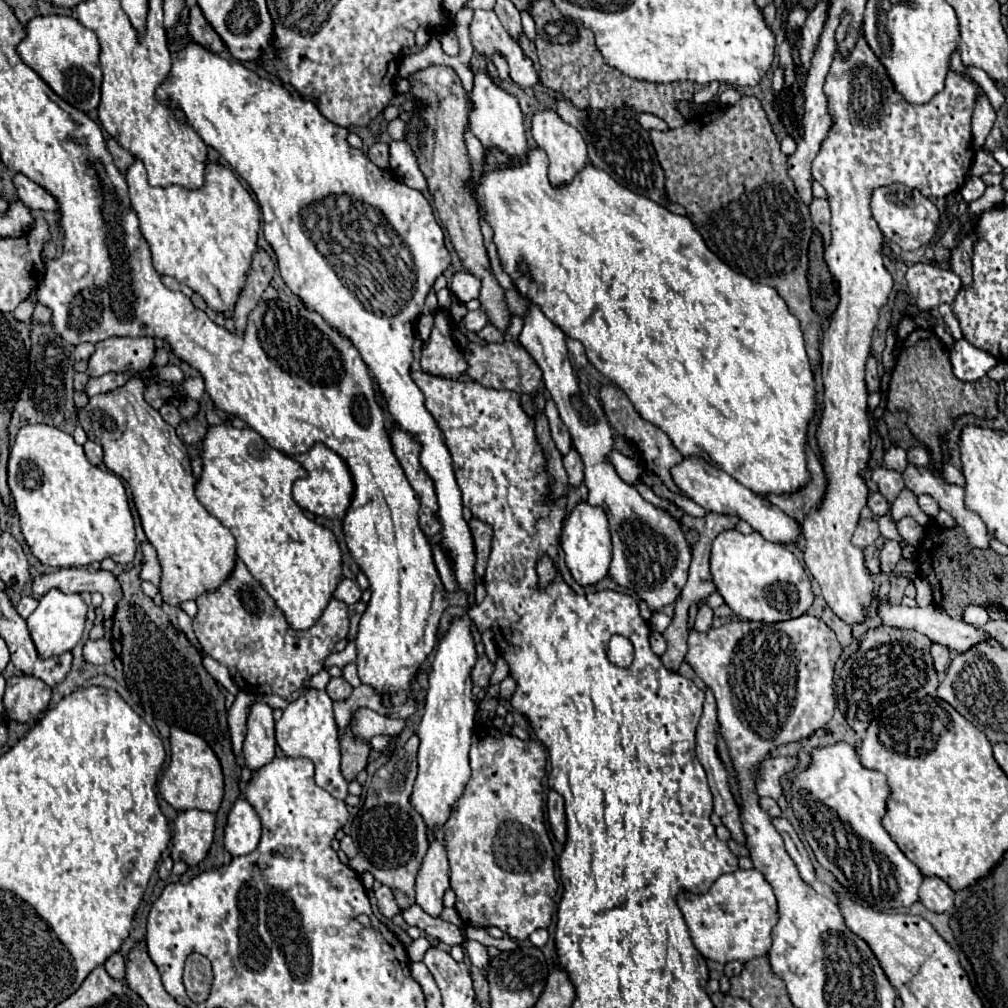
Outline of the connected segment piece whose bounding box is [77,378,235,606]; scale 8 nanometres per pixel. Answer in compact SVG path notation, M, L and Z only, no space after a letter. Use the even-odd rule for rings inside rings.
M131 378L127 384L89 398L87 406L83 406L77 412L77 420L87 432L89 440L95 440L103 446L103 464L107 470L117 474L119 478L125 478L131 486L133 502L137 506L143 530L147 534L147 540L157 550L157 558L161 564L161 594L163 600L171 606L177 606L183 600L195 600L199 594L207 590L215 590L227 578L231 572L231 566L235 566L235 538L231 532L215 518L211 516L205 506L195 496L195 478L191 476L191 464L187 450L183 442L177 438L175 428L169 426L155 408L151 408L143 398L145 384L139 378Z

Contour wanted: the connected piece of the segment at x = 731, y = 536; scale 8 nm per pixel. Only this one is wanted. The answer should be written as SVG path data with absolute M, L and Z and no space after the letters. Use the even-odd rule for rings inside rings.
M719 532L711 548L711 576L725 604L745 620L791 620L799 614L805 614L813 602L811 578L801 562L795 558L795 554L783 544L765 540L759 532Z

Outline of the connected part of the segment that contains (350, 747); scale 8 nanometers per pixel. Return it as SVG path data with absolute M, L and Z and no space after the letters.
M351 728L341 740L341 774L347 782L355 780L355 776L367 768L367 756L371 746L353 736Z

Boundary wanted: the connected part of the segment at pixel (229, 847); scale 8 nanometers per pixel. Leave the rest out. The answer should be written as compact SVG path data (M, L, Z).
M239 798L231 812L225 826L225 850L231 856L243 856L257 848L261 838L261 822L255 808Z

